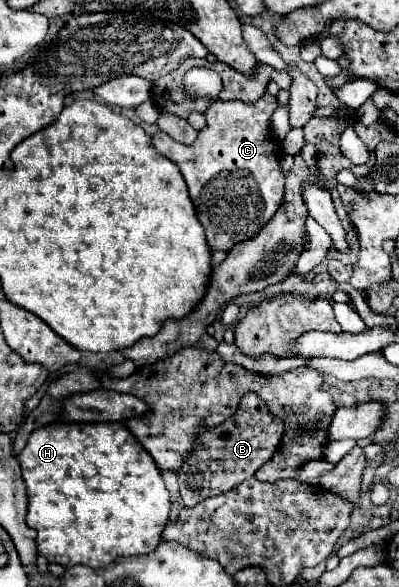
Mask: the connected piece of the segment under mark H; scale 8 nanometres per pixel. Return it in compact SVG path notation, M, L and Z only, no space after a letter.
M50 423L44 425L40 429L36 429L26 447L20 451L18 455L20 467L22 467L22 475L28 487L28 515L26 515L26 523L38 531L36 537L36 545L38 545L38 553L46 557L46 561L50 563L60 563L64 567L72 567L72 565L86 565L86 567L104 567L108 563L112 563L118 557L130 557L130 555L148 555L150 551L156 549L156 545L162 539L162 531L168 523L168 515L170 515L170 495L168 489L164 487L160 469L156 467L154 459L150 457L150 453L134 439L134 435L130 433L130 429L126 429L124 423Z

